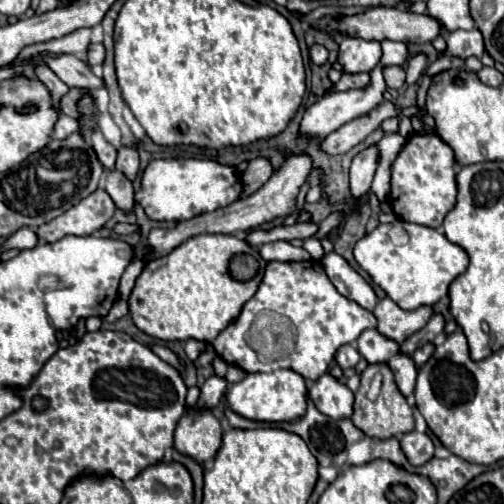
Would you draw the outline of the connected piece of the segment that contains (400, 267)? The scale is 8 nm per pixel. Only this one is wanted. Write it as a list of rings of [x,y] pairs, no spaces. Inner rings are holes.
[[[397,220],[393,224],[379,224],[371,234],[365,234],[355,244],[355,260],[373,278],[385,294],[403,310],[415,310],[419,306],[433,306],[447,296],[449,284],[455,276],[463,274],[469,264],[467,252],[449,242],[439,230]]]

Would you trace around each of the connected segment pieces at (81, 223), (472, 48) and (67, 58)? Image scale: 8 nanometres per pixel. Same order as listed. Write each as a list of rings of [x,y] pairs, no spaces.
[[[105,190],[93,192],[93,196],[87,196],[81,200],[81,204],[75,204],[55,220],[43,224],[37,228],[37,234],[41,240],[55,242],[61,240],[67,234],[73,236],[89,236],[117,212],[117,206],[113,204],[111,196]]]
[[[473,28],[473,30],[455,30],[455,32],[447,34],[445,38],[447,38],[445,54],[449,54],[449,56],[459,56],[459,58],[477,56],[477,58],[481,58],[483,52],[485,52],[483,36],[477,28]]]
[[[73,54],[49,56],[49,58],[45,58],[45,62],[69,88],[81,88],[81,90],[93,92],[93,90],[105,86],[103,78],[95,76],[91,66]]]

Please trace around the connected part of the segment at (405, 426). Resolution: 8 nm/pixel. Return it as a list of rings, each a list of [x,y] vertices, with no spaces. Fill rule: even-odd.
[[[369,364],[363,374],[361,374],[361,386],[355,392],[355,404],[353,404],[353,416],[351,416],[353,424],[363,430],[367,436],[371,438],[391,438],[391,436],[401,436],[405,432],[411,432],[415,428],[415,420],[413,420],[413,410],[409,408],[405,396],[399,392],[399,388],[395,386],[393,374],[389,370],[389,366],[385,364]],[[375,374],[383,376],[383,388],[381,394],[377,396],[375,402],[371,402],[367,398],[367,390],[369,390],[369,382]]]

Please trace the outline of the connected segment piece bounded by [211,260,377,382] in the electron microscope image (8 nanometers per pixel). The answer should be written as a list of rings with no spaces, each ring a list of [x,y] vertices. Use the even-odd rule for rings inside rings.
[[[319,260],[269,262],[257,294],[243,306],[235,324],[219,332],[219,336],[213,340],[211,346],[225,362],[243,368],[245,372],[271,372],[277,368],[291,368],[297,374],[301,374],[305,380],[313,382],[327,372],[339,346],[355,342],[363,330],[375,328],[375,326],[377,326],[377,318],[373,316],[373,312],[341,296],[331,284],[331,280],[327,278],[323,264]],[[263,310],[279,312],[281,316],[287,316],[295,326],[295,334],[297,334],[295,350],[283,360],[261,362],[257,358],[257,352],[245,342],[245,332],[251,328],[255,316]]]

